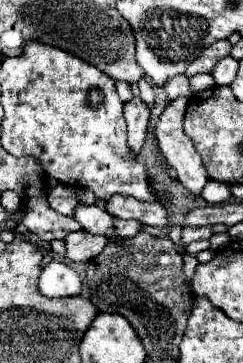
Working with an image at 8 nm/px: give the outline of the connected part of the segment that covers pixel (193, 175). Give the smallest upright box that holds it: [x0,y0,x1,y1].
[156,97,210,195]

